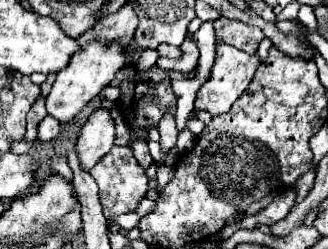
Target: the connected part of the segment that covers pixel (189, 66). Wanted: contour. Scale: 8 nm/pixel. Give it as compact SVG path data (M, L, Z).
M187 36L184 42L181 44L180 49L183 55L180 59L168 59L159 57L157 60L157 66L165 70L177 70L180 72L188 73L197 66L199 58L199 50L193 42L193 39Z

